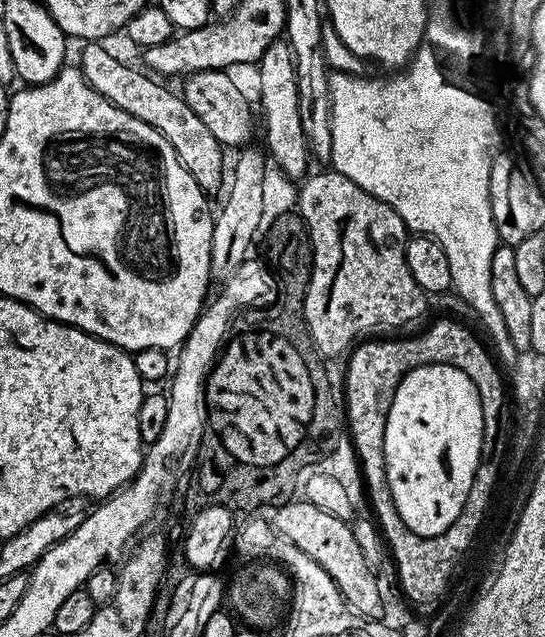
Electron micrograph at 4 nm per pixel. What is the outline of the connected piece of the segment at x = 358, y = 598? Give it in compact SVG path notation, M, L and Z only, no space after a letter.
M290 500L280 503L271 517L271 526L289 541L288 545L309 556L327 574L329 582L337 585L340 597L348 604L350 611L360 614L366 620L377 620L386 613L379 596L377 576L363 556L363 548L355 541L349 522L339 520L328 512L315 508L315 504L304 500Z

